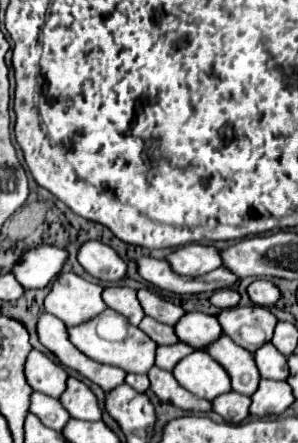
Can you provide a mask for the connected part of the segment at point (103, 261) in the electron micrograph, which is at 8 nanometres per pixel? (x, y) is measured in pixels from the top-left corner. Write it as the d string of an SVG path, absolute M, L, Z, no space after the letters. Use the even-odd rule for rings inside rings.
M86 242L78 252L78 262L90 276L104 282L118 282L126 278L126 262L104 242Z

